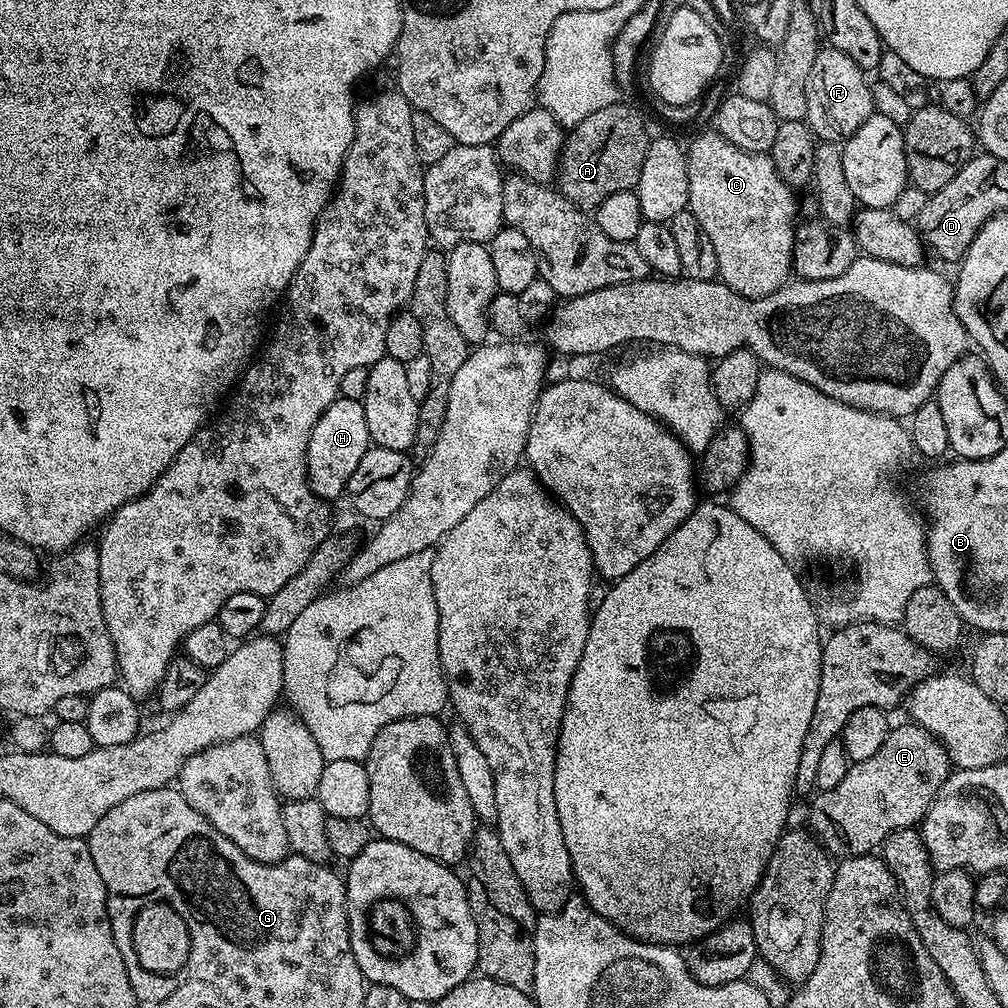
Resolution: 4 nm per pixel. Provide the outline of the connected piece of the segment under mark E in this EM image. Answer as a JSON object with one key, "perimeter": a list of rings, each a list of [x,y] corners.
{"perimeter":[[[911,722],[895,725],[871,758],[849,763],[846,778],[834,790],[817,791],[811,797],[807,827],[833,858],[875,853],[894,830],[919,825],[949,771],[948,751],[930,730]]]}

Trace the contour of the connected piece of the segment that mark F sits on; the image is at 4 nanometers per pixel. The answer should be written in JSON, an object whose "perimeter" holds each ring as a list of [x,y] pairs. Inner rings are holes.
{"perimeter":[[[831,46],[821,47],[820,53],[814,58],[814,66],[810,69],[810,80],[806,86],[806,110],[808,111],[806,123],[817,141],[843,145],[844,141],[849,140],[858,130],[858,126],[866,122],[866,118],[874,115],[872,85],[869,77],[864,76],[867,76],[865,69],[859,68],[851,58],[846,58],[842,50]]]}

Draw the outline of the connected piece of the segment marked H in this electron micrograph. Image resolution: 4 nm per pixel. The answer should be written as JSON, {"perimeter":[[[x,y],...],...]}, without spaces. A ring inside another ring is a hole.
{"perimeter":[[[338,398],[325,410],[310,434],[308,447],[308,481],[315,496],[332,502],[335,496],[343,497],[347,482],[353,477],[358,462],[370,447],[370,430],[366,430],[366,410],[358,400]]]}

